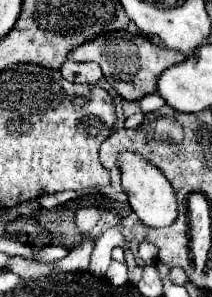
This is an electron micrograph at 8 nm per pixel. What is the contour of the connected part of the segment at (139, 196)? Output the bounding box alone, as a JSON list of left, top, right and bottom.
[118,150,178,226]

